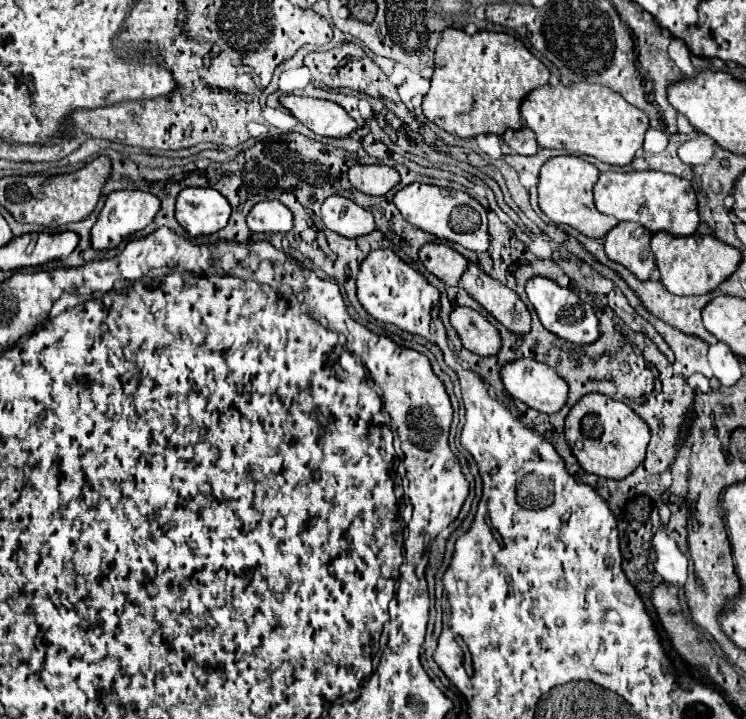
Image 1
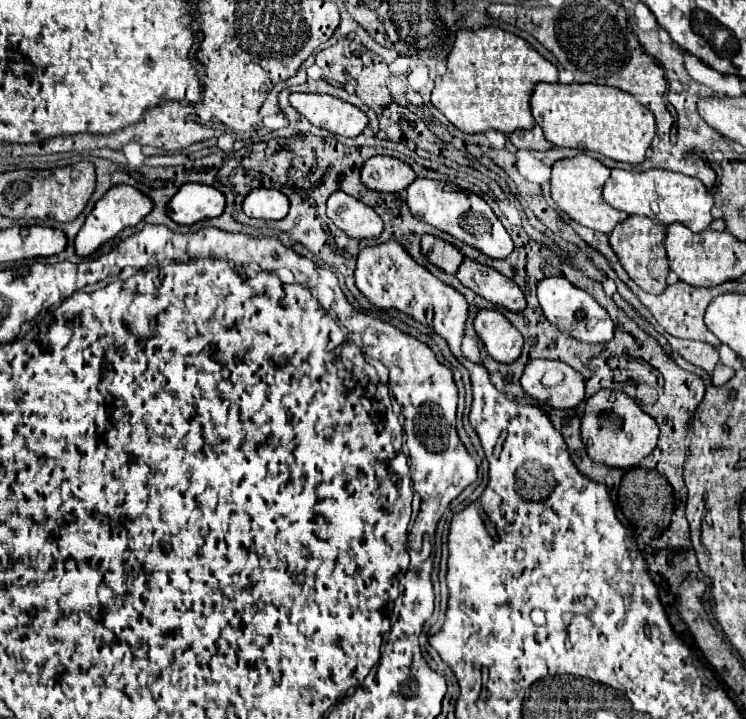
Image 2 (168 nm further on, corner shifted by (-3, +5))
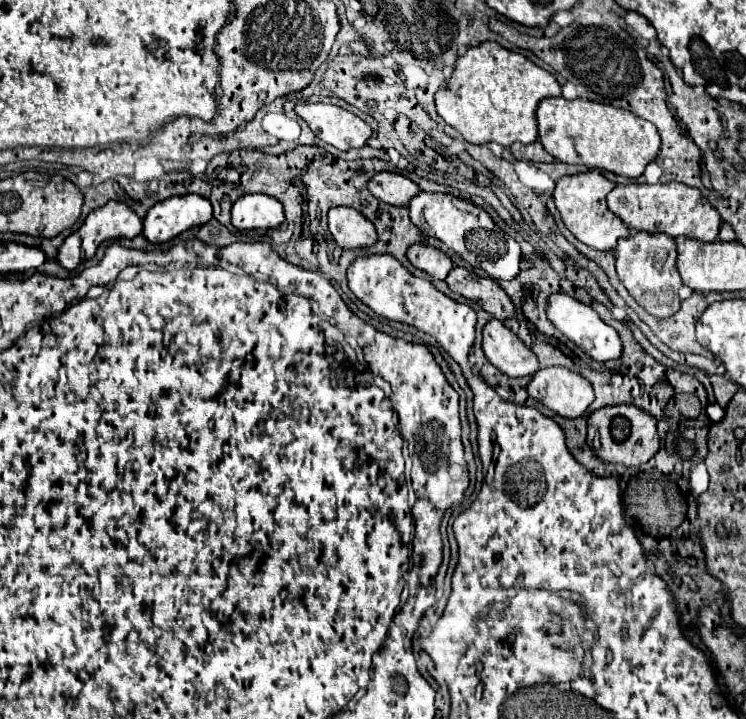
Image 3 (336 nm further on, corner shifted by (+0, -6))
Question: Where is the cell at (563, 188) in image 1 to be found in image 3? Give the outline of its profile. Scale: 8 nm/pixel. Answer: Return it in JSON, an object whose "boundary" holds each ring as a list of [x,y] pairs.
{"boundary":[[[586,171],[578,175],[564,175],[562,179],[556,181],[556,189],[552,193],[560,217],[566,219],[564,225],[568,227],[568,231],[584,245],[596,247],[600,251],[612,251],[620,237],[630,235],[630,229],[606,205],[606,195],[612,191],[612,187],[614,183],[600,175],[598,171]]]}

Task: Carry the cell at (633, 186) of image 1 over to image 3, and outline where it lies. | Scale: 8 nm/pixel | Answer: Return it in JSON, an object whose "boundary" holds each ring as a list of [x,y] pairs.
{"boundary":[[[630,183],[630,185],[616,185],[608,199],[608,209],[620,217],[630,229],[650,231],[650,233],[666,233],[670,237],[684,235],[688,239],[698,241],[716,241],[718,227],[720,227],[720,215],[718,211],[708,203],[708,199],[694,187],[688,187],[684,183]]]}

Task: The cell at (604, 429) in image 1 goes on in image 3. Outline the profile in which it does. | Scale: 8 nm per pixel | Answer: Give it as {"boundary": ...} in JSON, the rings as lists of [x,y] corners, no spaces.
{"boundary":[[[614,405],[592,411],[588,415],[586,443],[602,463],[618,463],[624,467],[638,467],[646,463],[660,447],[660,439],[656,435],[656,419],[634,405]]]}

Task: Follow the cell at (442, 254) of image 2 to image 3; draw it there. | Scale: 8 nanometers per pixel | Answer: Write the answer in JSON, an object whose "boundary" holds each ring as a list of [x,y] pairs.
{"boundary":[[[422,243],[408,249],[408,259],[414,267],[422,269],[432,279],[446,279],[454,267],[452,259],[446,253],[442,253],[440,249],[422,245]]]}

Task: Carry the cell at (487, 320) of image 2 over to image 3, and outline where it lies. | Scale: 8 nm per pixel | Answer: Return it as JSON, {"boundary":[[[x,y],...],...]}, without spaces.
{"boundary":[[[492,319],[482,331],[486,359],[508,377],[524,377],[538,371],[536,355],[502,321]]]}

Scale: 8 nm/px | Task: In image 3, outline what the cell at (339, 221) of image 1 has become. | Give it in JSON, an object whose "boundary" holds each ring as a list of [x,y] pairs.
{"boundary":[[[332,207],[328,211],[328,229],[344,249],[372,247],[378,241],[372,221],[352,207]]]}

